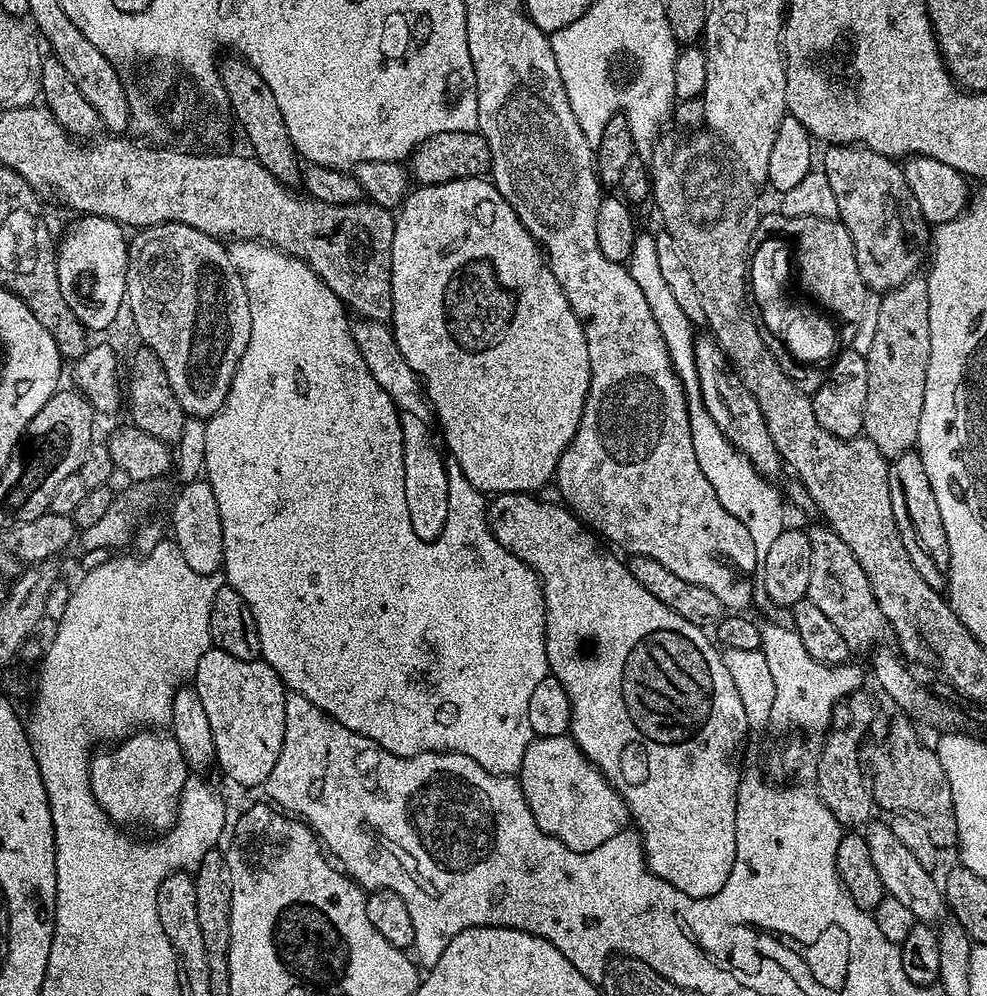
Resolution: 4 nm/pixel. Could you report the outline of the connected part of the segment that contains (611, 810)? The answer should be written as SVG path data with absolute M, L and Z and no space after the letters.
M571 735L535 737L522 758L518 779L536 825L570 850L589 852L629 827L626 802L595 764L584 757Z

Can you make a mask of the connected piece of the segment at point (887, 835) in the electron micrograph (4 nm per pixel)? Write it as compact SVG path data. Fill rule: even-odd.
M872 822L867 825L866 839L870 848L870 858L874 862L874 870L878 870L878 878L882 878L882 886L887 895L898 898L910 909L910 914L921 925L943 921L946 916L944 894L938 880L932 877L933 873L906 846L902 846L897 833L888 828L887 823Z

